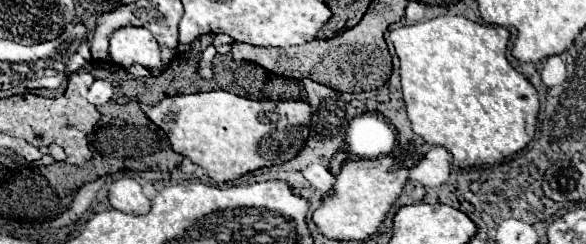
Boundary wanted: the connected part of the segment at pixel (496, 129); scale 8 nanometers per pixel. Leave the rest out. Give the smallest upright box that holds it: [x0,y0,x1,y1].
[390,16,540,166]

